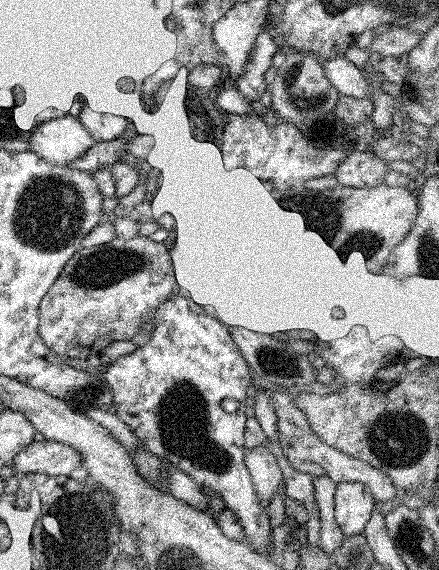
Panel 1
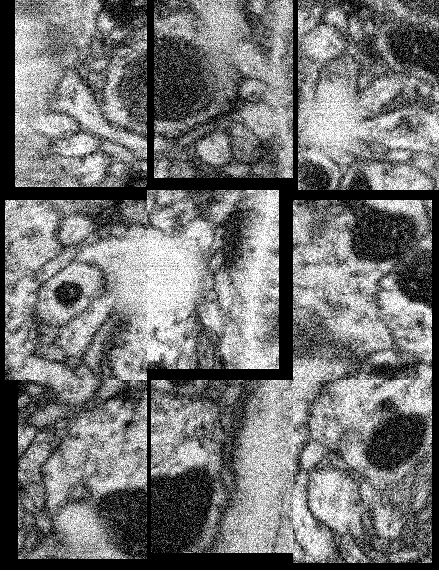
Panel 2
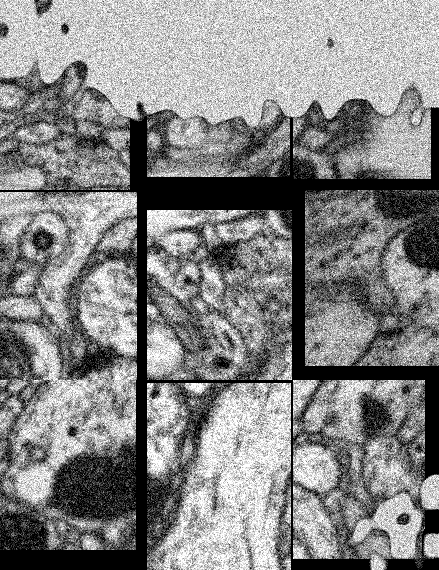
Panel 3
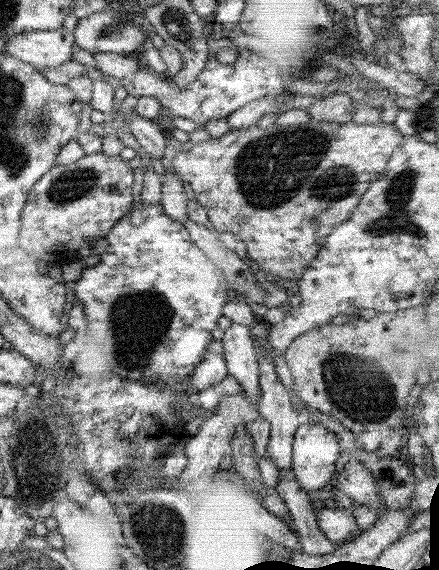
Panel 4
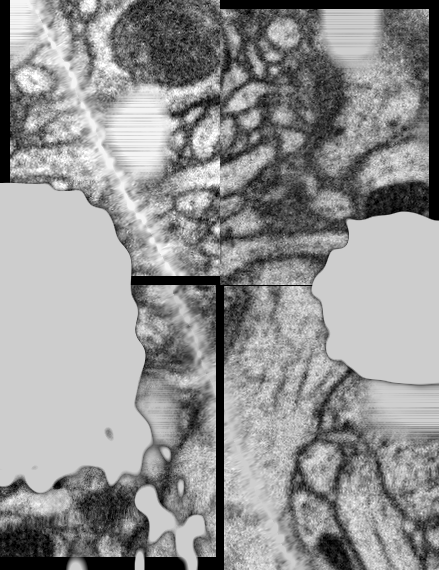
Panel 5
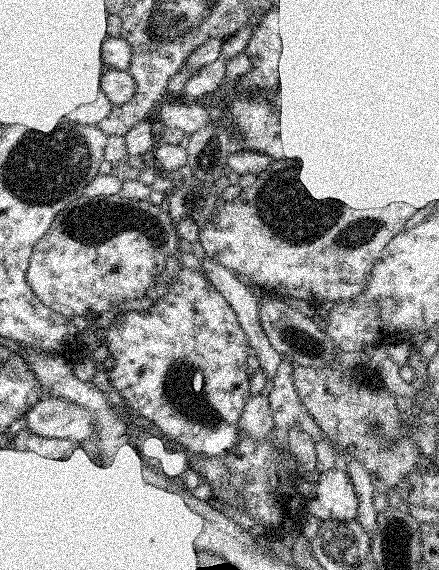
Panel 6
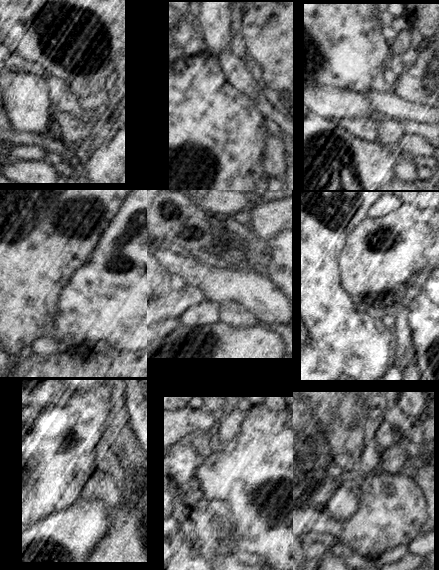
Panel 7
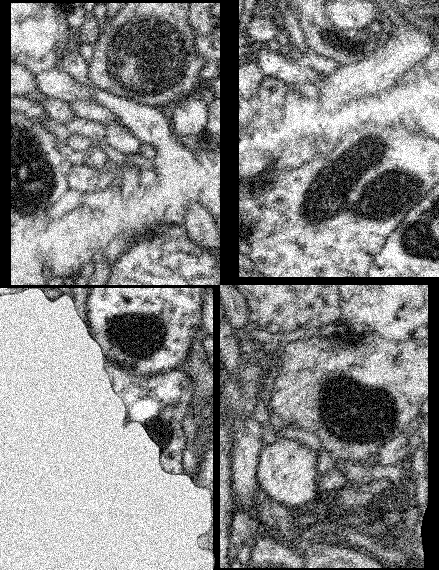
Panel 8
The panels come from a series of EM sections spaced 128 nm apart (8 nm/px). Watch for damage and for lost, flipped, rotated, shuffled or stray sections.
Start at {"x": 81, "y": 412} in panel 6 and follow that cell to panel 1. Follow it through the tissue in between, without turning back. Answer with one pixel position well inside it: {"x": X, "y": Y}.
{"x": 52, "y": 458}

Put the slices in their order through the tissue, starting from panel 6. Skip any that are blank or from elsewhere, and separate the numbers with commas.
6, 1, 4, 7, 8, 2, 3, 5

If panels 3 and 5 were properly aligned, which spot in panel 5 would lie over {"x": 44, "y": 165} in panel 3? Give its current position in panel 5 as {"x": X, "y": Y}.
{"x": 87, "y": 170}

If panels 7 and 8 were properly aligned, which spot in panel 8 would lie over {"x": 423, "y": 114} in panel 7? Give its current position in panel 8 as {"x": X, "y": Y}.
{"x": 111, "y": 100}

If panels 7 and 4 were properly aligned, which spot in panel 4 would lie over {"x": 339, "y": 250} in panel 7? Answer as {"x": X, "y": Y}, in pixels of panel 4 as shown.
{"x": 18, "y": 205}

